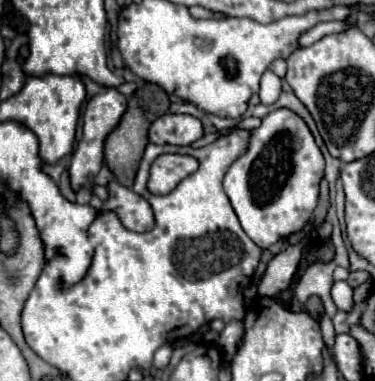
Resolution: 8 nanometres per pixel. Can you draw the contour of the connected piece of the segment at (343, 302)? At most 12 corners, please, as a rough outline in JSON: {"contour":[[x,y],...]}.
{"contour":[[336,281],[332,299],[340,311],[354,309],[354,291],[346,281]]}

